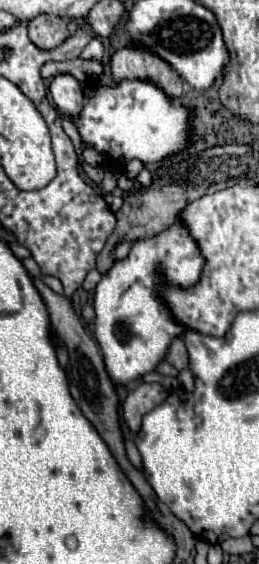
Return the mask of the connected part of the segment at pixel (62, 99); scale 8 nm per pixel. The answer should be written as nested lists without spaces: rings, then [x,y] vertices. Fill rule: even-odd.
[[[58,73],[56,77],[52,77],[50,95],[60,113],[70,115],[72,119],[78,117],[82,107],[82,89],[80,89],[80,81],[74,75]]]

